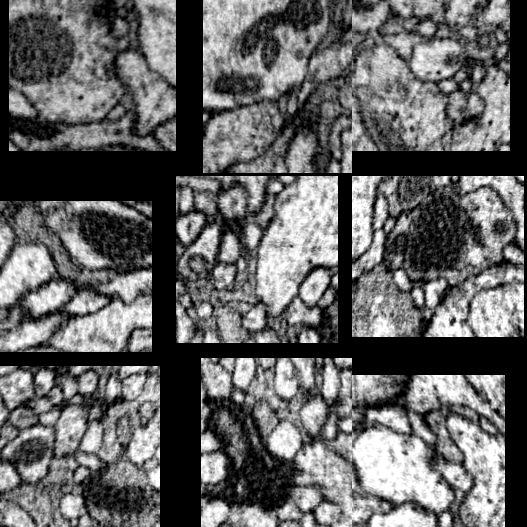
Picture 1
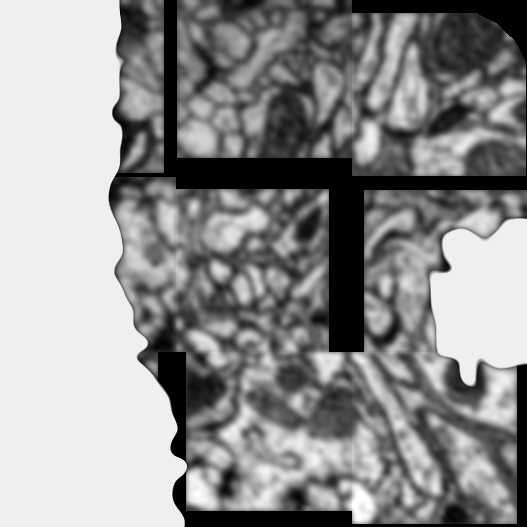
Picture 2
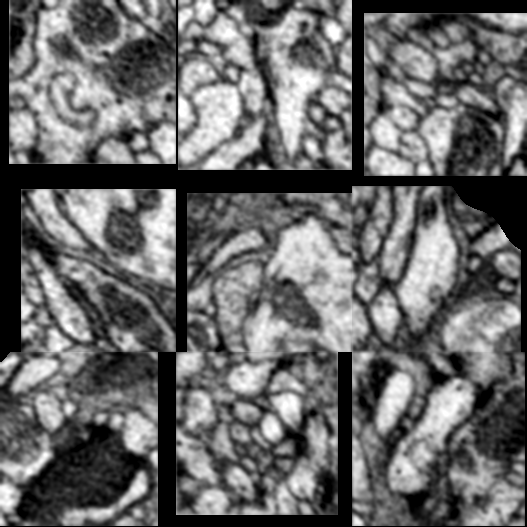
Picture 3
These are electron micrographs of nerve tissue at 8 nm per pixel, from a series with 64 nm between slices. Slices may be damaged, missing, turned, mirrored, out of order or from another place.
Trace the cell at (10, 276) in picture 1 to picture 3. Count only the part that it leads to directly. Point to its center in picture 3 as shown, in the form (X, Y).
(386, 313)

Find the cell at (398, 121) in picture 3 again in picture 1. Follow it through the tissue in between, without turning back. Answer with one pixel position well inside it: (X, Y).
(132, 385)

